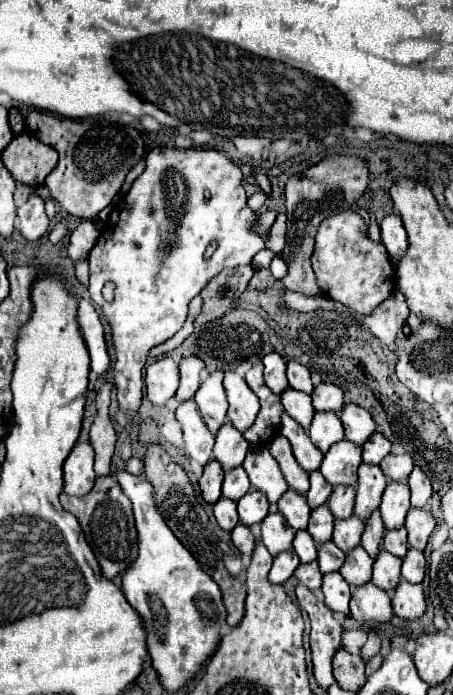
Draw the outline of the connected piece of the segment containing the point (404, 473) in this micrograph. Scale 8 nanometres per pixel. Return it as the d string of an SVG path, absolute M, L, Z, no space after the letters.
M390 453L380 463L380 469L388 477L388 481L406 483L408 481L408 473L412 473L412 469L414 469L414 461L412 461L410 455L392 455Z

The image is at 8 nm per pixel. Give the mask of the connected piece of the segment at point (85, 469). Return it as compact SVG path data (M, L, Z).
M76 443L68 459L64 461L64 491L74 497L84 497L96 479L92 469L94 449L90 443Z

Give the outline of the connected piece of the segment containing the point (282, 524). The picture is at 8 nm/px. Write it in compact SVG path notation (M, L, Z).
M270 513L262 521L262 541L268 547L272 557L276 557L284 551L290 551L294 535L296 535L296 531L284 521L282 513Z

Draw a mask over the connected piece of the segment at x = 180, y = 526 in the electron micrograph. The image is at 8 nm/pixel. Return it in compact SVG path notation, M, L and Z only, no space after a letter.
M150 445L146 449L146 457L144 457L144 477L146 481L152 483L154 487L154 495L156 495L156 503L160 513L164 515L168 527L172 529L172 533L182 541L182 545L194 553L196 561L200 563L200 567L220 585L222 593L224 593L224 605L228 609L228 619L226 623L230 627L236 627L240 617L244 617L244 597L246 597L246 585L242 581L236 581L236 577L232 577L222 561L222 549L218 547L218 537L216 533L210 529L208 525L208 515L202 507L202 501L196 497L194 487L188 479L188 475L184 473L184 469L174 463L158 445Z

